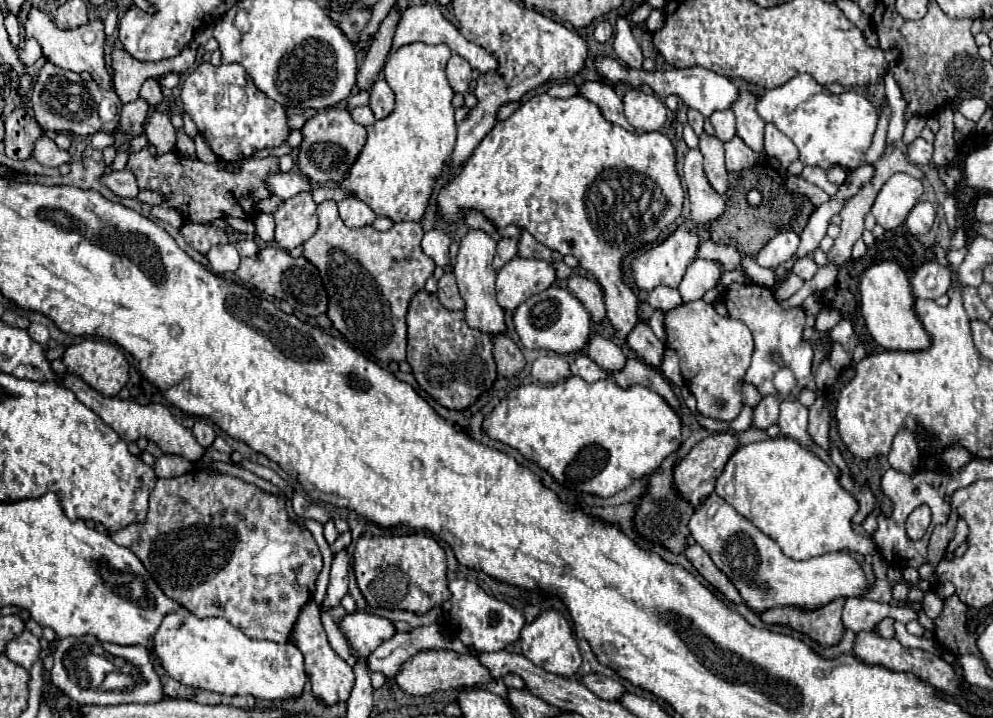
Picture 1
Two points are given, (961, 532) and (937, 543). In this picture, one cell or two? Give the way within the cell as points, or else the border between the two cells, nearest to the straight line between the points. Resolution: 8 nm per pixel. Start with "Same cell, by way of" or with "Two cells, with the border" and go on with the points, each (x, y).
Two cells, with the border (944, 558), (947, 545), (949, 544), (949, 541), (953, 539), (953, 537), (955, 536), (955, 529), (957, 528), (957, 521), (959, 521), (960, 516)

